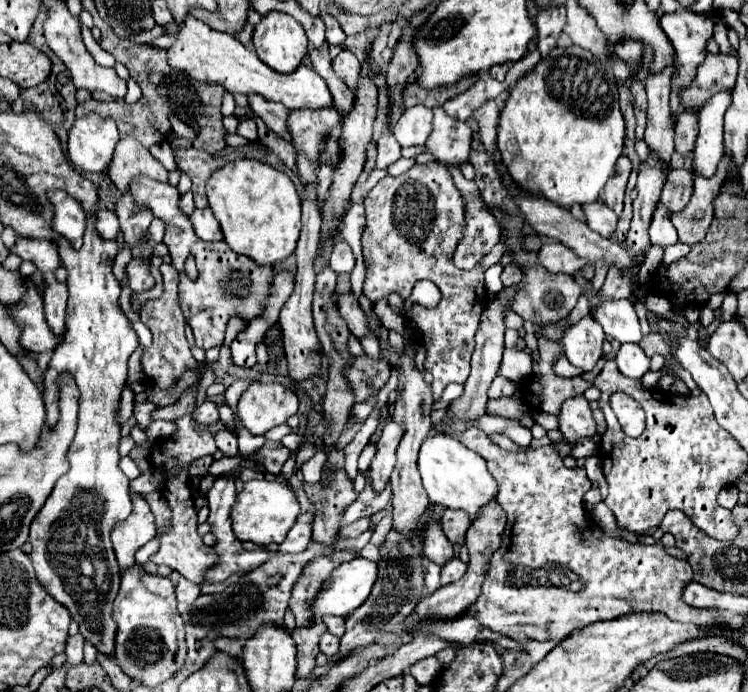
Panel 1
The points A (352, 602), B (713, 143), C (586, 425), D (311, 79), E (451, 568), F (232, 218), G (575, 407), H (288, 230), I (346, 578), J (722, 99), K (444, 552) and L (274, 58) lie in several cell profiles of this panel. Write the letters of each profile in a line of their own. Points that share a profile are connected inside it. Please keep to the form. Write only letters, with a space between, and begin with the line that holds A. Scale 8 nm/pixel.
A I
B J
C G
D
E
F H
K
L

